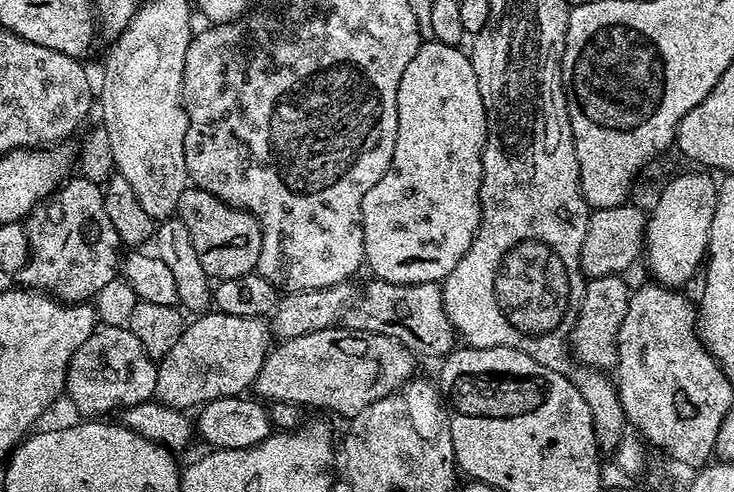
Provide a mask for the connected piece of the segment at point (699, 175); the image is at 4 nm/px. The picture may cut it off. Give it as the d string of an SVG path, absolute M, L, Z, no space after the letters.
M692 170L696 172L684 172L676 176L660 192L652 212L647 213L644 226L644 252L646 260L648 256L648 268L653 272L655 279L665 286L684 286L692 275L701 271L708 254L708 239L710 238L710 226L714 222L714 210L716 209L717 181L711 180L709 173L704 170Z

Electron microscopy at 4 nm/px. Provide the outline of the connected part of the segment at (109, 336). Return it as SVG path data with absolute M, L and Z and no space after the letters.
M100 326L96 331L82 342L72 355L72 361L66 374L66 396L72 399L72 404L80 412L85 412L85 417L96 418L99 412L112 412L117 408L126 409L135 404L145 404L148 400L153 399L156 394L156 383L158 374L156 373L157 361L146 354L142 342L134 338L132 329L127 326Z

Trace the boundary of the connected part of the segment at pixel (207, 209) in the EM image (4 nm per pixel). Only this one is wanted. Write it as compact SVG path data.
M195 186L184 189L182 198L178 198L175 215L186 226L186 230L190 230L190 242L194 242L194 250L198 250L198 262L202 262L202 270L206 270L213 281L256 272L264 241L264 230L256 216L230 206L214 198L214 194Z

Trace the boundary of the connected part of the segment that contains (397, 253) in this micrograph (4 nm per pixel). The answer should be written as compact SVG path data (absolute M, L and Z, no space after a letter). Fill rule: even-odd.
M429 39L421 43L418 54L410 58L402 73L402 82L398 82L398 134L394 142L394 158L390 158L390 166L370 190L362 198L362 230L364 231L364 258L367 267L372 267L372 276L377 280L385 280L391 284L434 284L442 282L462 262L466 250L476 237L480 225L480 187L484 173L484 147L488 141L488 123L486 110L482 106L482 94L478 94L478 78L474 74L474 66L469 53L463 47L454 44L443 44L437 40Z

